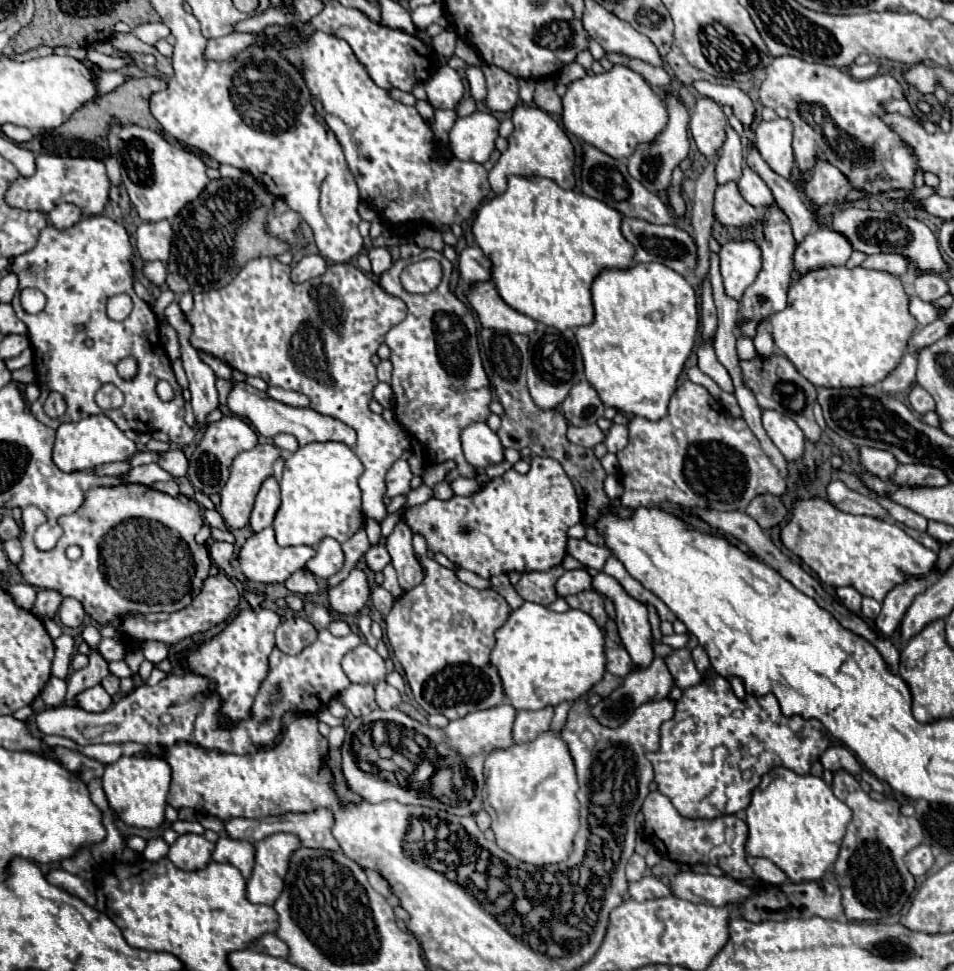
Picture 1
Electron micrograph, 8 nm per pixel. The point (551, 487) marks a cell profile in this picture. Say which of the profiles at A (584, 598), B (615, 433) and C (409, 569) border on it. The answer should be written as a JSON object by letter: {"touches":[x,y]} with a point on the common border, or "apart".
{"A":"apart","B":"apart","C":{"touches":[408,524]}}

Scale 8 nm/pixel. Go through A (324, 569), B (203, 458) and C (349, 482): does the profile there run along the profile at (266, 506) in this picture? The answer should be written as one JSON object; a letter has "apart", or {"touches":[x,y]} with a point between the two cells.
{"A":"apart","B":"apart","C":{"touches":[280,503]}}

